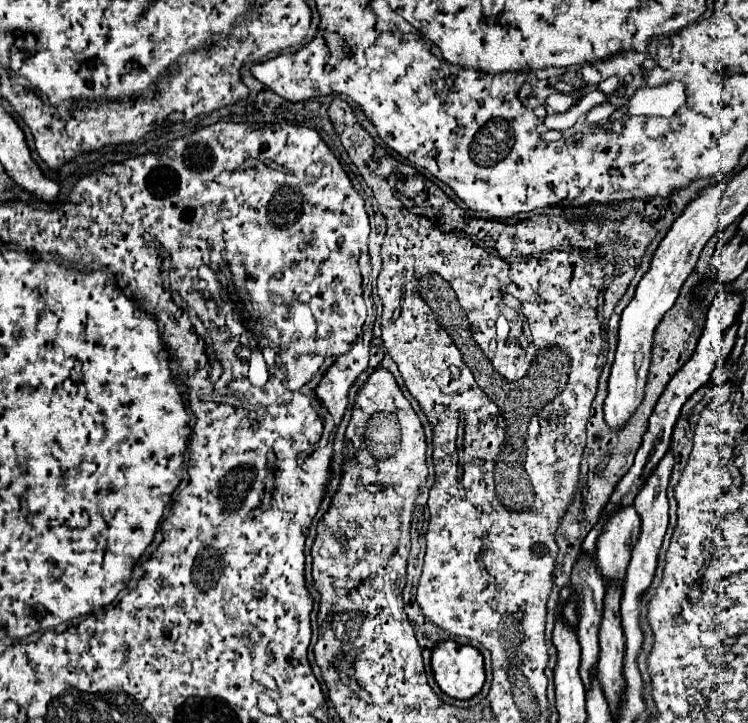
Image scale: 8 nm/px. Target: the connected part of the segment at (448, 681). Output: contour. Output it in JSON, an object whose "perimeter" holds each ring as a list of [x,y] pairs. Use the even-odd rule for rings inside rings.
{"perimeter":[[[439,641],[431,653],[431,669],[441,691],[455,699],[471,699],[485,683],[483,655],[471,645]]]}

